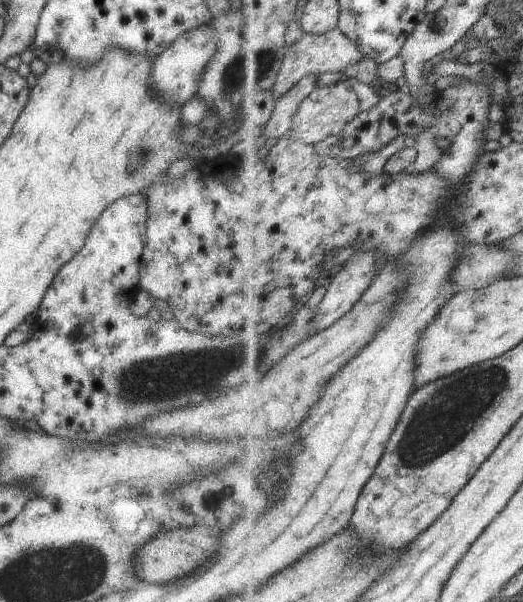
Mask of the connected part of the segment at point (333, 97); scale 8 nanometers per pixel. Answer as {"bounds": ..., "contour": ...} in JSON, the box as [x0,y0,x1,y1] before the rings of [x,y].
{"bounds":[289,81,360,145],"contour":[[[347,81],[317,88],[302,104],[294,117],[294,126],[289,136],[299,141],[315,145],[331,136],[338,136],[359,114],[360,100]]]}

